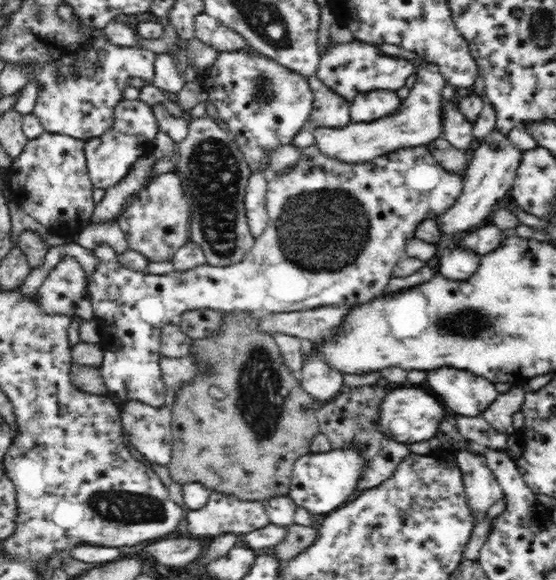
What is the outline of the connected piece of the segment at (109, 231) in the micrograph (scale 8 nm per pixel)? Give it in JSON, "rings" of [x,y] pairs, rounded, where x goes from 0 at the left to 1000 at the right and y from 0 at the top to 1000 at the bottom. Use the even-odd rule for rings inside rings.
{"rings":[[[196,378],[196,381],[176,388],[160,384],[126,410],[128,416],[160,431],[185,421],[200,424],[209,436],[221,436],[234,429],[210,378]]]}

